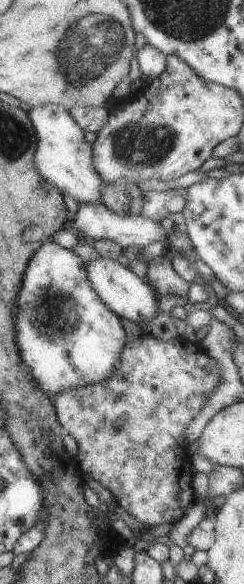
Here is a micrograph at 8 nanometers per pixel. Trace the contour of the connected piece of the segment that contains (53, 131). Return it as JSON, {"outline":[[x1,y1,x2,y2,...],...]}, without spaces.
{"outline":[[44,104,31,107,27,116,37,135,34,152,35,170,52,184,61,194,68,194,78,204,101,203,98,194,100,176,94,171,92,146,83,139,83,131,71,118,67,109,58,104]]}

